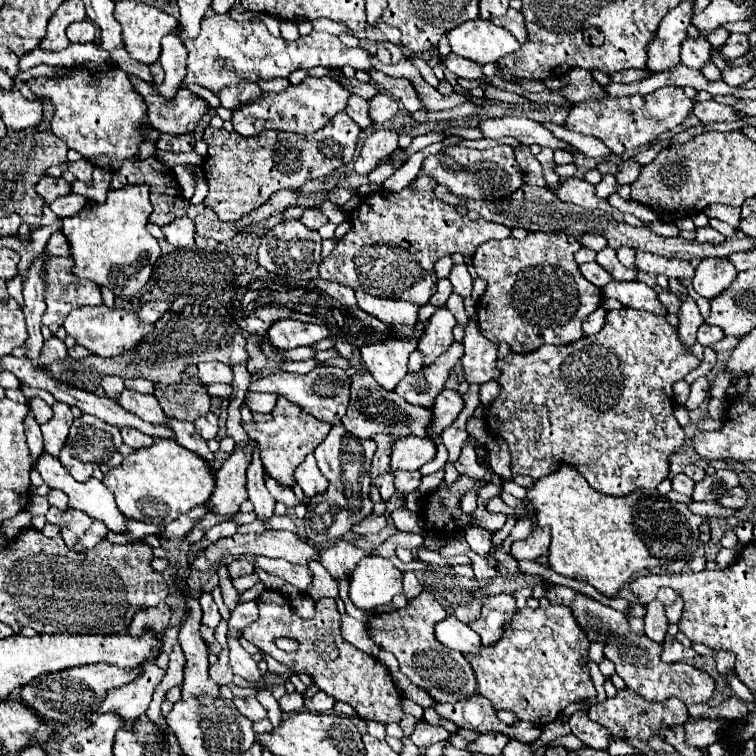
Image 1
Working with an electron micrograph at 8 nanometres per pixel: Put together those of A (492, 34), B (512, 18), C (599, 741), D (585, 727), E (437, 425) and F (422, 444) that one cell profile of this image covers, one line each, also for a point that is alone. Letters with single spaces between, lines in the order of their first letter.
A
B
C D
E
F

